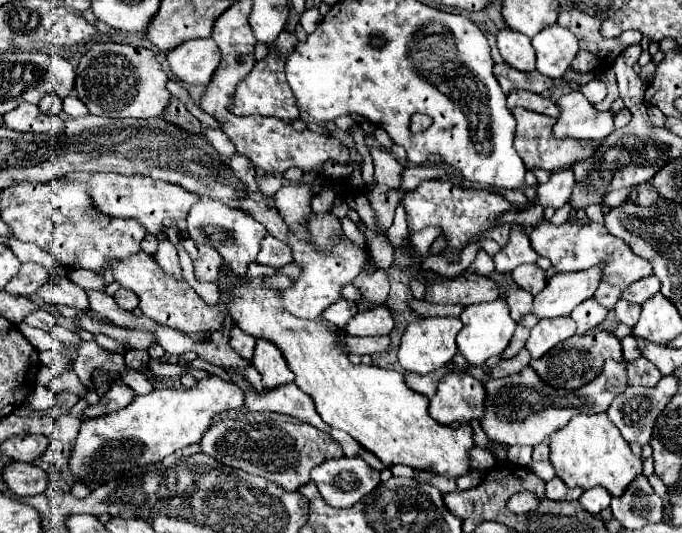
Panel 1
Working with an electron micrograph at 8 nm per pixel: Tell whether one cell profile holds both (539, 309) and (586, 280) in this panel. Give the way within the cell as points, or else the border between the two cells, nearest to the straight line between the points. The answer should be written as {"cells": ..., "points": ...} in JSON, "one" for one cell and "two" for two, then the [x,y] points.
{"cells":"one","points":[[550,308]]}

